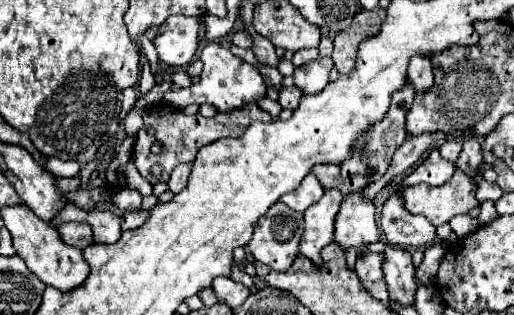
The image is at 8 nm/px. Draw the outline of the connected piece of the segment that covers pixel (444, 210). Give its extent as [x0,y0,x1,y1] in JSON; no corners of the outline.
[400,171,478,225]

